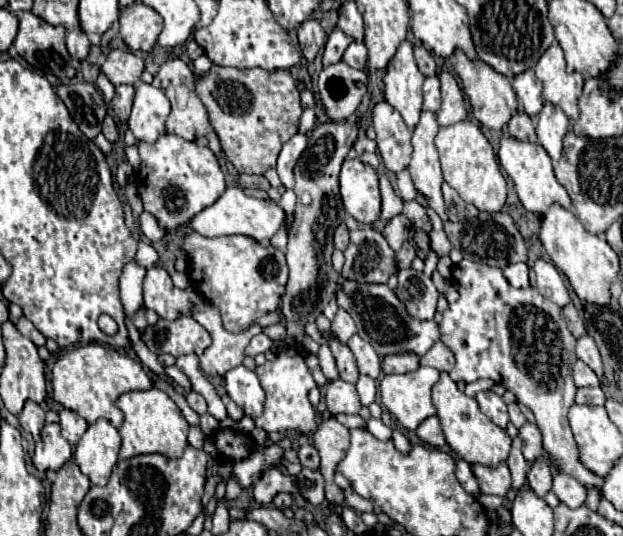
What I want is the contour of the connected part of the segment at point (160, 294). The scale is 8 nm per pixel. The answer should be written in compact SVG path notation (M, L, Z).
M161 265L147 269L143 281L143 297L147 309L157 311L159 317L169 321L177 319L179 315L189 315L191 303L203 301L203 295L193 287L177 289Z

